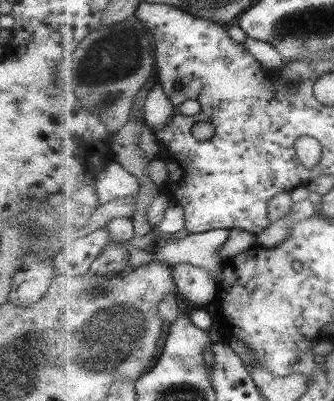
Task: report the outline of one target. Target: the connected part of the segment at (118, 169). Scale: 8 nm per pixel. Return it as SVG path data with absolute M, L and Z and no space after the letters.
M113 161L113 164L109 164L99 176L97 176L97 191L99 197L101 197L101 203L112 202L113 200L119 200L121 198L127 198L127 196L137 196L141 193L142 184L131 172L123 169L117 161Z

